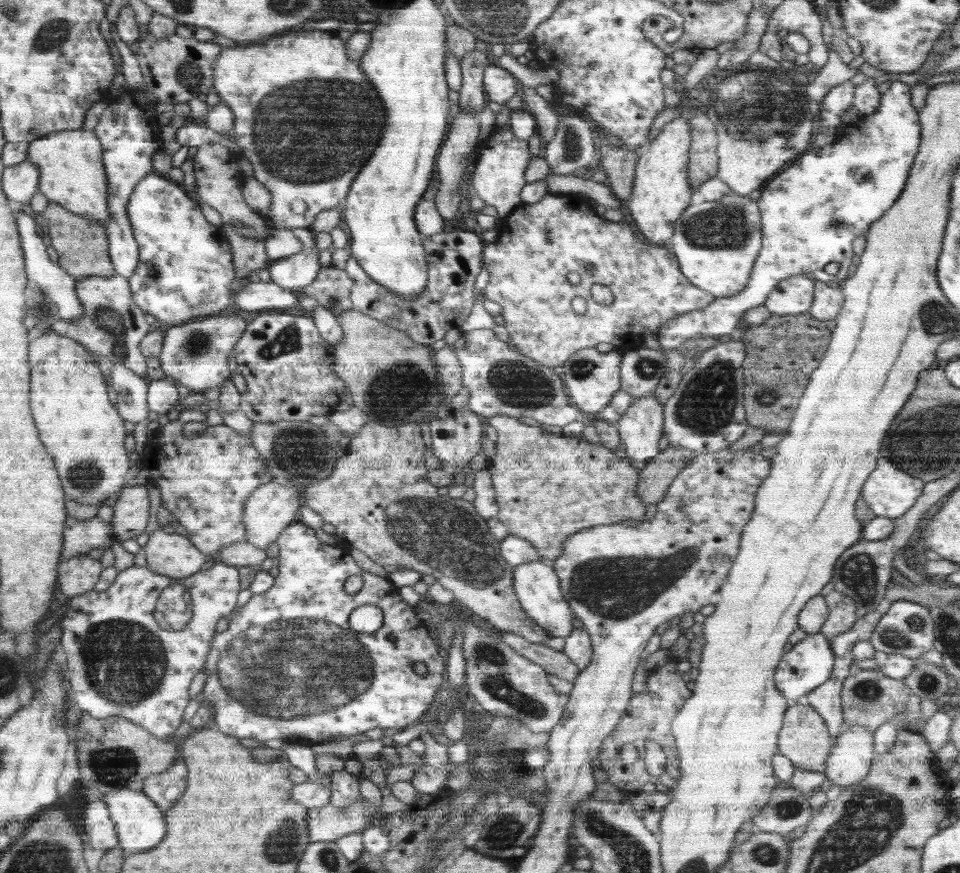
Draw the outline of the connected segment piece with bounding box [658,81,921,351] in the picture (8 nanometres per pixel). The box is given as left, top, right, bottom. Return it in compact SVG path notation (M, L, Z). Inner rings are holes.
M900 81L892 82L888 90L881 95L880 106L876 109L874 114L861 114L856 122L852 122L852 124L843 123L842 126L844 126L844 132L837 141L834 140L832 143L823 147L808 148L804 154L801 154L796 160L793 160L788 164L788 166L786 166L776 178L770 178L766 183L766 186L760 188L760 190L764 190L764 192L761 193L760 198L757 200L757 205L761 212L761 249L754 261L749 281L746 283L744 290L741 290L738 294L734 294L733 297L715 297L708 306L705 306L700 310L693 310L692 312L681 314L681 317L666 323L662 326L662 330L658 330L658 344L660 344L664 350L676 351L680 345L684 344L684 342L690 341L690 339L706 339L708 337L718 339L725 335L730 335L737 328L737 324L742 317L742 314L751 308L762 306L766 302L770 291L776 288L781 280L785 280L785 278L788 278L789 276L800 276L801 274L805 274L808 278L813 278L818 282L824 283L832 281L841 283L849 277L848 268L850 268L850 264L852 264L851 259L854 255L852 251L853 240L866 234L869 226L873 224L873 222L876 222L887 210L890 210L890 207L898 200L898 197L902 194L907 178L909 177L909 172L911 171L916 153L919 149L921 141L920 121L917 110L914 109L914 106L910 101L910 89L910 84ZM832 262L838 262L838 264L840 264L837 275L828 274L824 271L824 268L826 268L828 264L832 264Z

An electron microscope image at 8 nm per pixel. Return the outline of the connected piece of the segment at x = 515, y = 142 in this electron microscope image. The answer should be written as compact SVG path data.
M496 130L490 140L480 146L480 153L473 170L472 194L482 198L488 206L494 206L500 220L508 217L516 204L520 204L520 192L526 186L525 172L529 162L533 158L529 144L516 138L513 132L508 130Z

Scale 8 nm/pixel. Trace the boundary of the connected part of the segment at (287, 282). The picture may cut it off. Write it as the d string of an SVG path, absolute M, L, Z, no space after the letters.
M319 248L302 249L298 254L293 254L285 259L271 262L267 269L270 273L271 282L300 293L302 288L313 284L317 280L320 265Z

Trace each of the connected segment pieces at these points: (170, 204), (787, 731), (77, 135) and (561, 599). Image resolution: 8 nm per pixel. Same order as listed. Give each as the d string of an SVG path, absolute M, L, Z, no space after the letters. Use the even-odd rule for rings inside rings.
M151 172L137 185L127 205L131 227L136 234L140 247L140 264L136 272L129 278L129 286L133 291L134 302L146 313L152 314L158 322L169 326L178 326L186 320L208 318L220 315L220 310L230 306L231 286L234 280L231 244L228 244L224 232L217 225L208 224L200 212L200 206L188 198L184 188L178 188L174 182L164 180L164 176L156 176Z
M791 703L784 713L783 725L777 738L777 752L802 770L824 773L828 755L833 748L829 736L824 719L810 705Z
M65 130L37 138L28 145L25 160L35 164L41 174L37 190L49 202L58 203L74 214L87 219L108 220L108 181L103 163L101 142L95 131Z
M540 560L518 565L514 569L514 586L516 586L517 598L520 600L522 610L544 627L551 636L566 638L574 630L573 618L576 616L565 595L562 594L560 582L561 579L553 567Z

